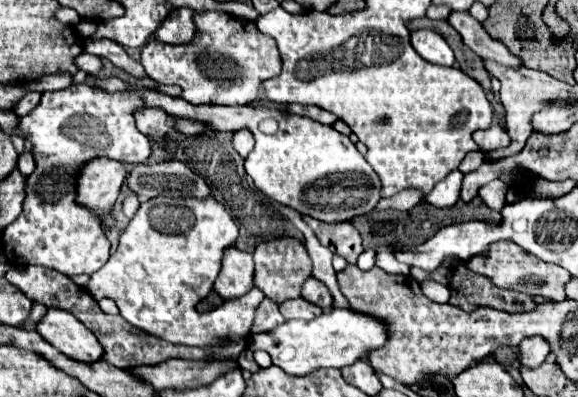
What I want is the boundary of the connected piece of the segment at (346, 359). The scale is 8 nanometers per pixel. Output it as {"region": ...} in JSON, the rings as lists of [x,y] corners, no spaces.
{"region":[[[331,309],[311,321],[285,321],[281,327],[275,327],[267,333],[251,335],[249,349],[267,351],[273,359],[273,365],[281,367],[289,375],[307,375],[319,367],[343,369],[353,365],[361,359],[361,355],[369,355],[371,351],[383,347],[387,339],[389,325],[385,325],[385,319],[357,313],[353,309]]]}

